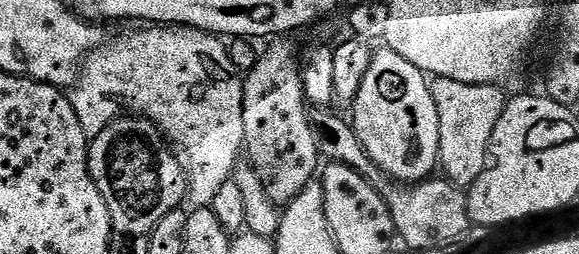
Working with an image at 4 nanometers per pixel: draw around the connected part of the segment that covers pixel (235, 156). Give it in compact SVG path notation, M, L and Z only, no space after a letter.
M149 25L141 30L145 31L125 35L122 39L110 38L89 52L71 88L75 117L79 117L79 125L83 125L83 133L90 141L99 137L99 133L122 114L117 103L129 110L126 112L148 119L176 148L184 162L188 202L193 202L194 208L210 206L219 189L232 180L233 171L243 155L245 81L242 72L235 69L228 46L216 35L176 25Z

